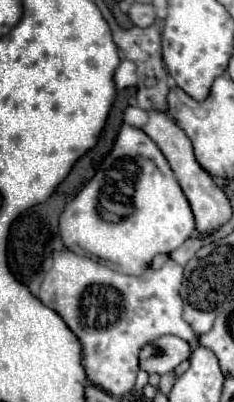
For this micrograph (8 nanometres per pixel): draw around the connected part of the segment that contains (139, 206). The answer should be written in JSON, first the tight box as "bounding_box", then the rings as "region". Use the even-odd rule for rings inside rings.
{"bounding_box":[59,123,195,273],"region":[[[125,123],[121,125],[119,133],[117,133],[117,139],[115,139],[115,143],[113,143],[113,149],[111,149],[111,153],[105,157],[105,161],[103,161],[101,169],[97,171],[97,175],[77,193],[77,197],[63,209],[63,213],[61,213],[59,217],[59,235],[64,247],[73,249],[73,251],[77,251],[77,253],[81,253],[81,255],[99,261],[99,263],[105,261],[105,266],[109,268],[113,268],[113,265],[115,265],[117,271],[121,271],[121,273],[141,273],[141,271],[151,263],[151,259],[153,259],[157,253],[171,253],[173,249],[177,249],[179,245],[183,245],[183,241],[189,239],[189,237],[193,235],[193,231],[195,231],[195,217],[193,217],[193,211],[191,211],[189,201],[185,199],[185,193],[181,191],[181,187],[179,187],[179,183],[177,183],[177,179],[175,179],[175,175],[173,175],[173,169],[169,167],[167,159],[163,157],[163,153],[159,151],[159,147],[157,147],[141,129],[131,127],[131,125],[125,125]]]}

